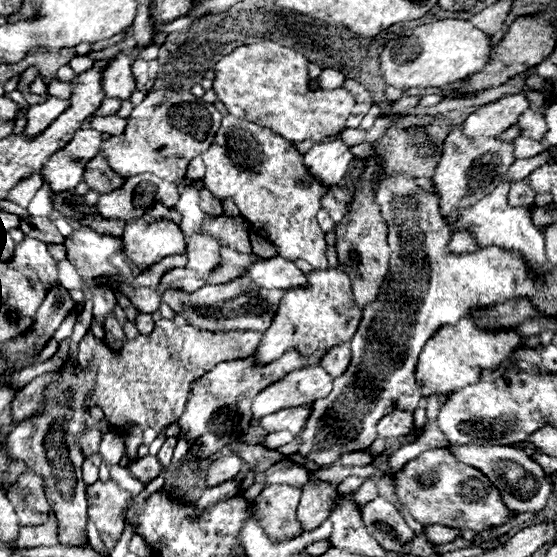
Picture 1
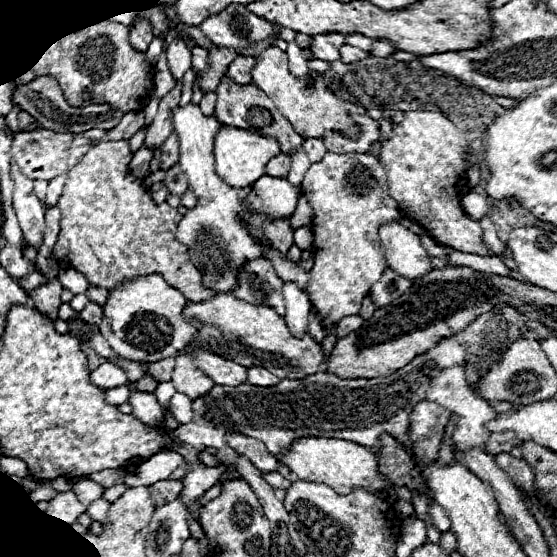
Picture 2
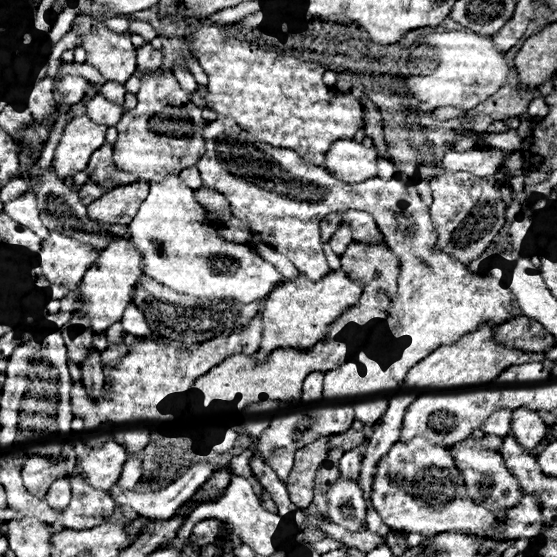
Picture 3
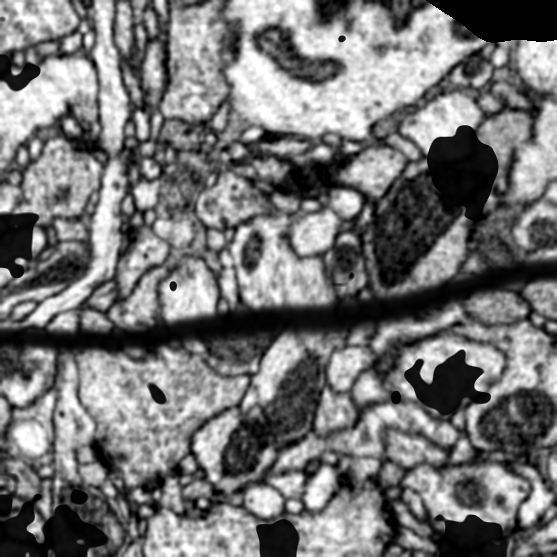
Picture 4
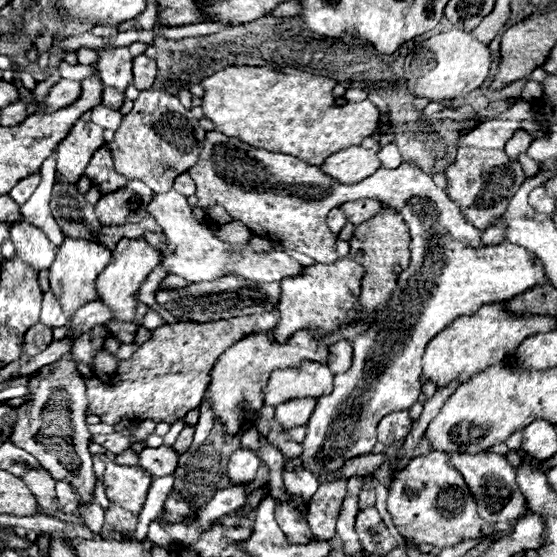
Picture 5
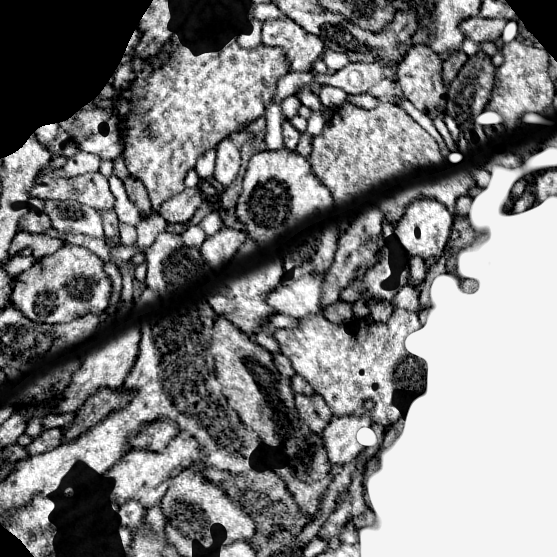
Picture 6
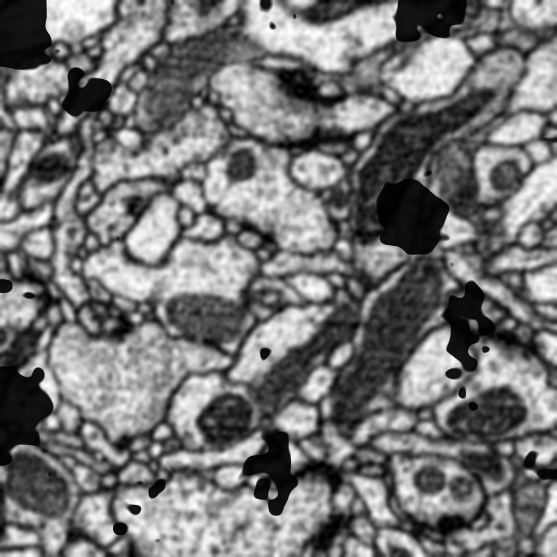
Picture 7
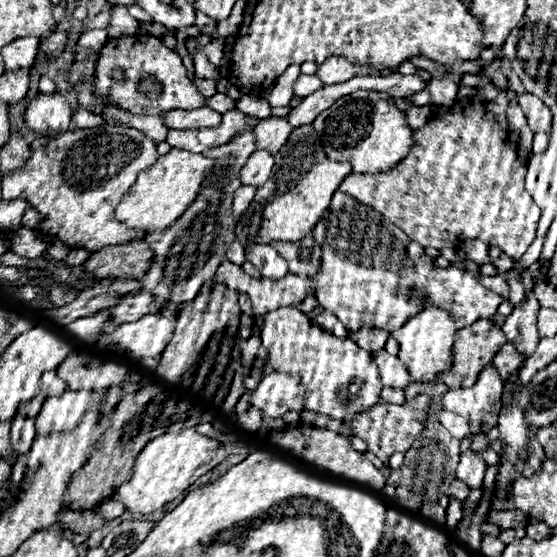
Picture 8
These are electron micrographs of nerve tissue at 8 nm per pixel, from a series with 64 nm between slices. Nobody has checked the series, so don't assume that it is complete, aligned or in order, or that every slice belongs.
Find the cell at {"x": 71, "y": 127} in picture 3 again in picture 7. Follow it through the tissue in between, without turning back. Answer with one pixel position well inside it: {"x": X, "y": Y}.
{"x": 54, "y": 166}

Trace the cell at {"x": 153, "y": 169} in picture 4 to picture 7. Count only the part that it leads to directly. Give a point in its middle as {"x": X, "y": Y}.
{"x": 138, "y": 82}

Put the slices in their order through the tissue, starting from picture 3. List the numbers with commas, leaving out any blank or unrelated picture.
3, 5, 1, 6, 2, 7, 8, 4

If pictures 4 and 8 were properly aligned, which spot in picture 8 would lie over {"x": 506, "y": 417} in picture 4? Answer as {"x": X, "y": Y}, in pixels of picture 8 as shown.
{"x": 117, "y": 158}

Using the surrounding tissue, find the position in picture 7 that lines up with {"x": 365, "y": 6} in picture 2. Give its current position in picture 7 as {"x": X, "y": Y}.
{"x": 110, "y": 38}

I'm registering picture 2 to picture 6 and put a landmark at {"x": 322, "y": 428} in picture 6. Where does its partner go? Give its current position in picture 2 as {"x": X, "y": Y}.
{"x": 409, "y": 282}

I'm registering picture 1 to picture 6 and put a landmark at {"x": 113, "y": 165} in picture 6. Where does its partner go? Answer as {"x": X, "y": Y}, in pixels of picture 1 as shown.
{"x": 310, "y": 544}

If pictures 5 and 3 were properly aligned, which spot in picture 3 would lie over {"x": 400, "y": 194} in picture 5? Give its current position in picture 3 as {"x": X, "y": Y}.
{"x": 390, "y": 210}

